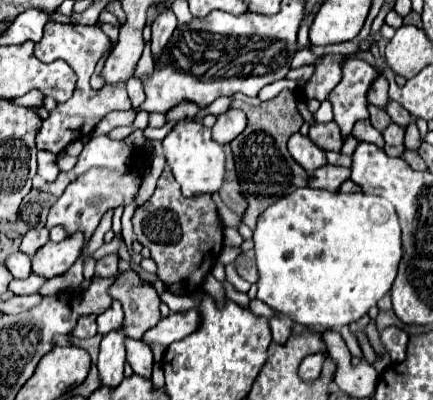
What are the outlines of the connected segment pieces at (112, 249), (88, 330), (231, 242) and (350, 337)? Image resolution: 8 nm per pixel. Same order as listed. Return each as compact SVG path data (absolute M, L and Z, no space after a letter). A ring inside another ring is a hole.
M121 234L116 235L113 240L109 243L104 243L103 246L98 249L94 255L93 258L98 261L102 257L108 255L108 254L118 254L119 248L121 244L124 243Z
M82 315L72 335L74 337L94 337L96 335L96 315Z
M230 227L224 228L223 243L225 246L239 247L243 241L244 239L237 229Z
M344 326L340 330L340 334L342 335L346 345L353 357L363 358L362 350L358 344L356 337L351 333L348 326Z

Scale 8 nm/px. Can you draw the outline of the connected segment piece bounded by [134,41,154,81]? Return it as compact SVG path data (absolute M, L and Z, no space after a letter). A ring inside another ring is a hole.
M147 42L144 51L137 63L134 76L142 81L146 75L150 75L154 69L154 62L151 53L151 42Z

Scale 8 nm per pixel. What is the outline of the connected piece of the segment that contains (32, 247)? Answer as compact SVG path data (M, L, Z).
M44 227L44 229L32 229L24 235L22 239L22 245L20 245L20 251L24 251L26 255L34 255L42 245L46 245L50 241L50 231Z

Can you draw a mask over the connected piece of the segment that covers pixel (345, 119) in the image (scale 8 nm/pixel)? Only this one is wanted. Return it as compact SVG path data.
M348 59L342 64L342 81L332 89L328 100L333 108L333 120L342 135L350 135L352 125L368 119L368 87L378 77L378 71L362 59Z

